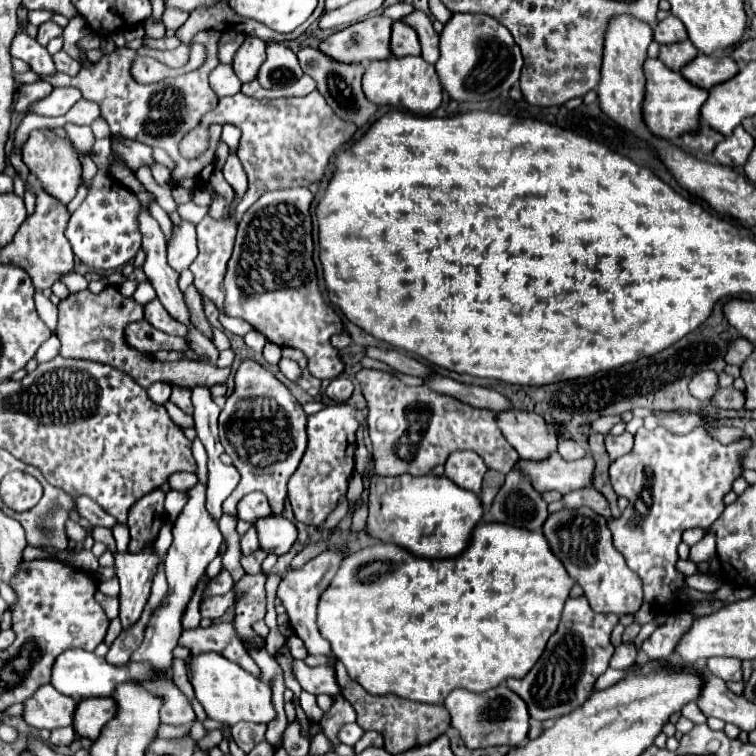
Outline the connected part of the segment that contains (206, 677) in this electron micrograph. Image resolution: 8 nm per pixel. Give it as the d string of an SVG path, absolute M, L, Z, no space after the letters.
M198 653L198 655L190 655L188 659L190 665L190 673L192 673L192 687L196 693L196 699L200 701L200 705L204 707L206 715L214 721L222 721L228 725L234 725L238 721L254 721L254 723L268 723L274 719L274 707L272 707L272 689L248 675L248 671L244 671L242 667L238 667L236 663L224 659L222 655L216 653Z

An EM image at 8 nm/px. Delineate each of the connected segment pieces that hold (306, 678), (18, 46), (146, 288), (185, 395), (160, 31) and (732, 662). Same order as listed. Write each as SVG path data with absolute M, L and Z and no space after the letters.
M294 661L294 675L304 691L312 695L338 695L340 687L336 683L334 667L322 665L322 667L308 667L304 661Z
M18 33L14 37L12 47L10 47L10 55L30 63L32 71L36 71L36 73L56 75L56 67L54 67L52 57L48 55L48 51L36 39L28 37L26 33Z
M148 279L146 281L142 281L140 285L138 285L138 289L136 289L136 293L132 295L132 299L136 299L136 301L140 301L142 305L146 305L146 303L150 303L152 299L156 297L156 293L152 291L152 285L148 283Z
M172 389L172 397L170 397L172 403L176 403L184 413L194 413L194 405L190 401L190 391L188 389Z
M152 17L144 21L144 29L146 29L146 35L152 37L152 39L164 39L166 37L166 27L160 25L160 23L152 25Z
M708 659L708 669L722 681L742 681L740 659Z

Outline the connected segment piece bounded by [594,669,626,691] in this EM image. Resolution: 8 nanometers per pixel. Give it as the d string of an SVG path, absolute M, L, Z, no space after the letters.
M608 669L596 683L594 683L594 691L600 691L600 689L608 689L612 687L614 683L618 683L622 677L626 675L626 671L616 671L616 669Z

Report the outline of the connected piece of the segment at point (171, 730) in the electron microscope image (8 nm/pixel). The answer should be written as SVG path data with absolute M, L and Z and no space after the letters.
M160 725L158 737L166 737L166 739L182 739L190 733L190 727L168 727L168 725Z

